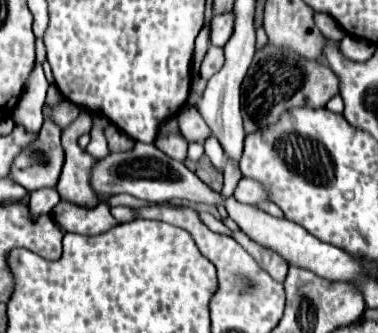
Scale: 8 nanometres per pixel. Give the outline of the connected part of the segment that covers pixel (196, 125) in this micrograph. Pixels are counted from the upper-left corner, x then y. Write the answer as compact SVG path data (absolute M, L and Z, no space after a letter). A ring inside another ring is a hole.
M189 104L185 110L179 112L177 116L179 122L179 132L187 142L205 142L211 136L211 128L207 128L207 122L203 116L199 116L199 110L195 104Z

